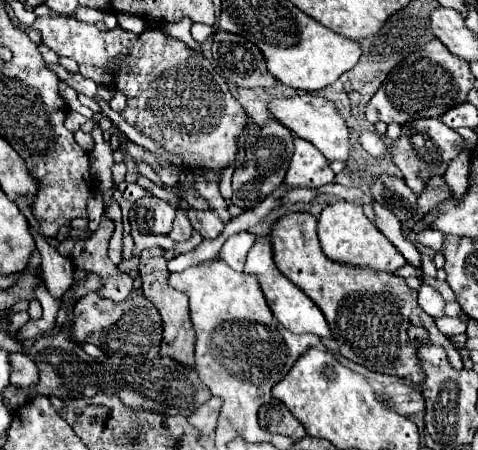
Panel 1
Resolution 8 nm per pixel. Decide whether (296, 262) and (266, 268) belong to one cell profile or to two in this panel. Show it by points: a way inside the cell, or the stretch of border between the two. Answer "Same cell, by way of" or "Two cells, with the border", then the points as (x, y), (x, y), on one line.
Two cells, with the border (268, 238), (272, 242), (273, 258), (278, 269), (298, 289), (301, 289), (316, 303), (324, 314), (332, 334)

